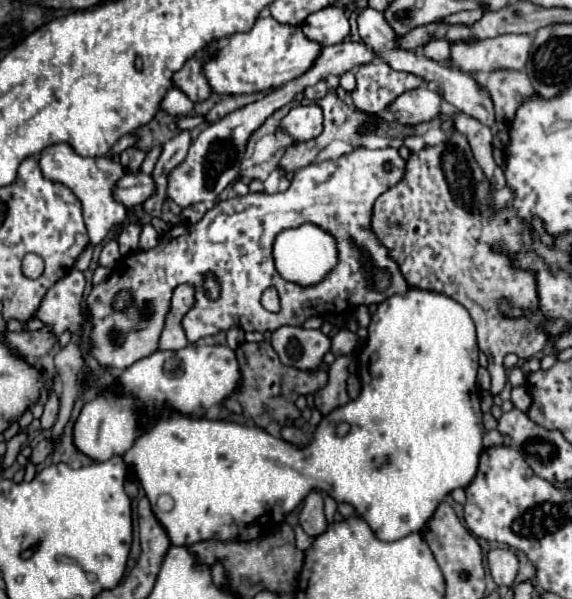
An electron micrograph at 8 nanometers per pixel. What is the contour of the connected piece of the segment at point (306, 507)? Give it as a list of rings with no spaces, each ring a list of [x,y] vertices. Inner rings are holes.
[[[311,492],[305,498],[303,508],[299,512],[299,524],[313,538],[317,538],[327,530],[327,520],[323,516],[323,498],[319,492]]]

